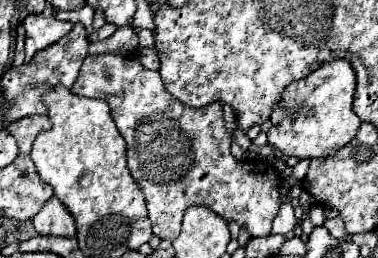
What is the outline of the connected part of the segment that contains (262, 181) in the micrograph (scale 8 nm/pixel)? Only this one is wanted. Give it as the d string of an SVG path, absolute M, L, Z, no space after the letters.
M136 52L126 56L118 54L96 54L88 56L82 64L80 76L72 86L72 92L78 96L104 98L110 108L118 132L126 140L128 148L128 168L132 178L138 182L140 190L146 196L148 218L152 222L152 230L158 238L174 240L180 234L182 216L190 206L206 206L214 210L228 222L236 222L244 228L252 238L268 236L272 230L272 220L280 210L280 174L264 160L242 160L238 162L230 154L230 134L224 128L224 110L220 102L208 104L204 108L188 108L180 104L174 96L168 96L160 74L148 70L138 60Z

